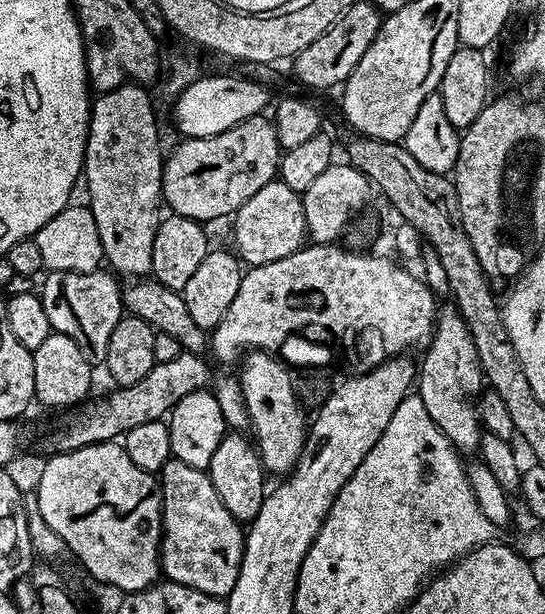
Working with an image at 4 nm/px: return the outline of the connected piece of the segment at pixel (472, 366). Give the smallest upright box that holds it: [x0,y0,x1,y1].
[417,304,485,454]

